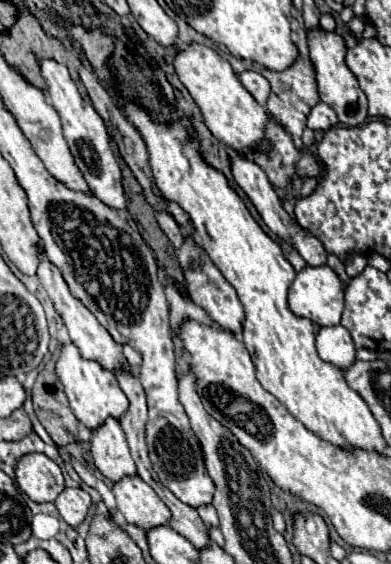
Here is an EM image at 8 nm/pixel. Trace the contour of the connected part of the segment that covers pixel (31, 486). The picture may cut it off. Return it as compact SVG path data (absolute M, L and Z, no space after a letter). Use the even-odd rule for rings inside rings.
M24 454L16 462L16 484L34 502L54 502L64 490L64 476L46 454Z

